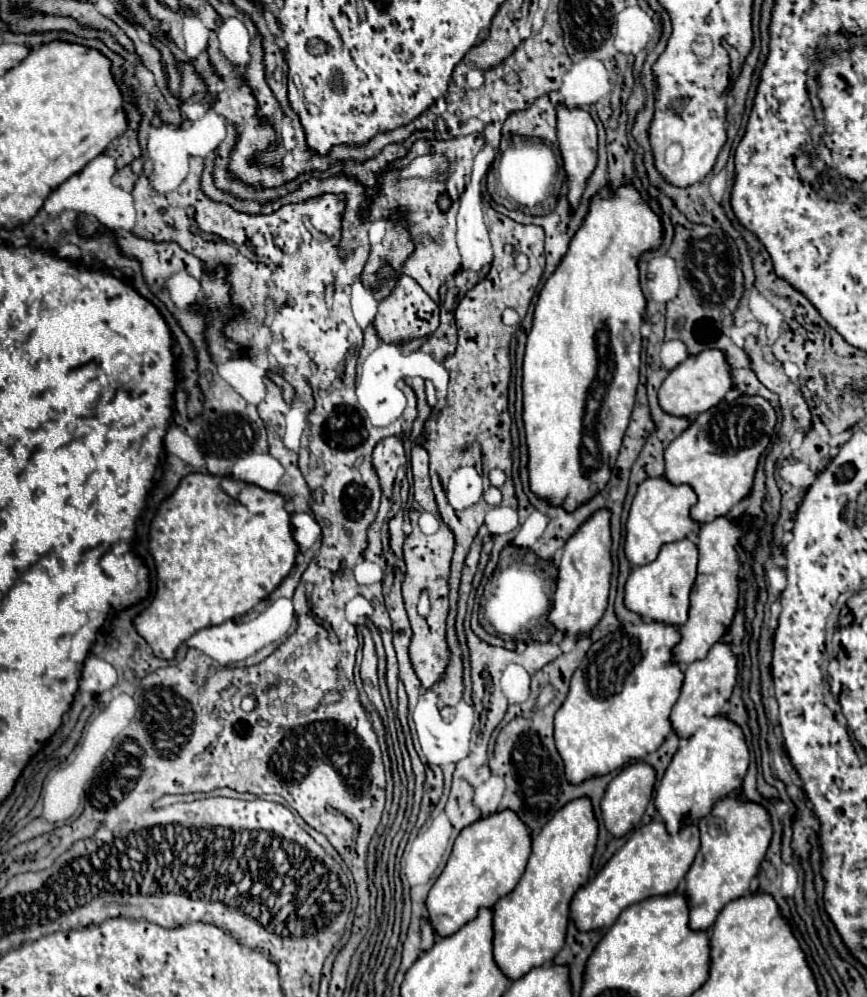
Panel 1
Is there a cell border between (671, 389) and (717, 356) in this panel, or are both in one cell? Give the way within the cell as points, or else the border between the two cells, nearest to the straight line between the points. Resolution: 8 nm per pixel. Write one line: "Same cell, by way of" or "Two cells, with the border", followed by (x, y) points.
Same cell, by way of (694, 372)

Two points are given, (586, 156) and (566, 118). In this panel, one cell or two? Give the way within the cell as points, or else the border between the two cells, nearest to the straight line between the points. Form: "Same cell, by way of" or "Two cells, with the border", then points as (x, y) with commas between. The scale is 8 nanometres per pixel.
Same cell, by way of (576, 137)

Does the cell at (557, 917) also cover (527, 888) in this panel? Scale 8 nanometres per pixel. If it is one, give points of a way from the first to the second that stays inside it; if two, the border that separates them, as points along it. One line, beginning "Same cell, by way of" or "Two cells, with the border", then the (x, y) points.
Same cell, by way of (552, 924), (531, 900)

